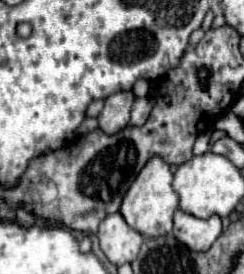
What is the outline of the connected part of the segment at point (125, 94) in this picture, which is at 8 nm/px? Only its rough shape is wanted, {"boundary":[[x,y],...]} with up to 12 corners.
{"boundary":[[132,91],[106,97],[100,129],[114,135],[130,121]]}

